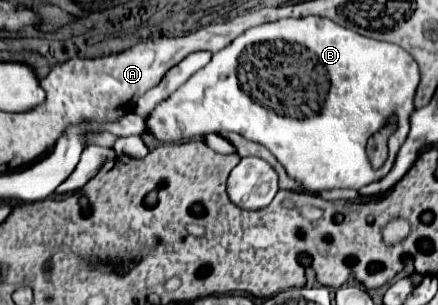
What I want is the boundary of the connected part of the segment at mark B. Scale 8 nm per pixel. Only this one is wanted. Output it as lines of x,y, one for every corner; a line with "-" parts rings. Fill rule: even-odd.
319,16
285,18
251,28
227,48
215,52
205,68
195,72
171,98
163,100
149,114
147,126
149,132
163,142
185,142
219,130
237,132
269,148
285,166
287,174
299,180
307,192
315,194
331,188
357,190
381,180
391,170
397,150
409,136
409,118
415,110
413,98
419,82
421,74
415,58
397,44
361,36
-
307,88
319,96
307,96
-
391,116
397,116
397,130
389,136
389,158
381,168
373,168
367,156
367,140
379,132

